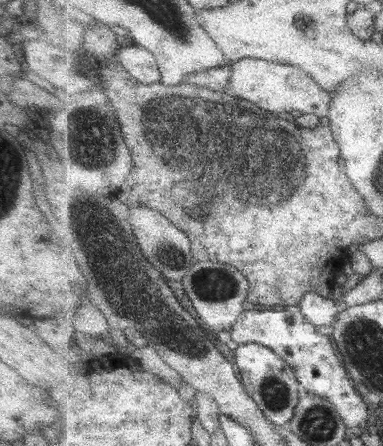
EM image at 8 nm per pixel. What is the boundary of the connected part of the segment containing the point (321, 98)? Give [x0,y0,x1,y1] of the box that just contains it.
[228,58,332,118]

